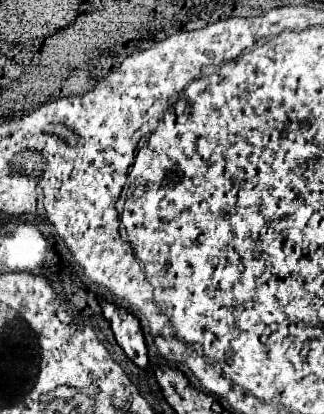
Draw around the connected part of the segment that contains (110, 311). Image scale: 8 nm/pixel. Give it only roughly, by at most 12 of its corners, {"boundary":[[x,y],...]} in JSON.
{"boundary":[[102,300],[120,348],[140,368],[148,350],[138,318],[130,310]]}

